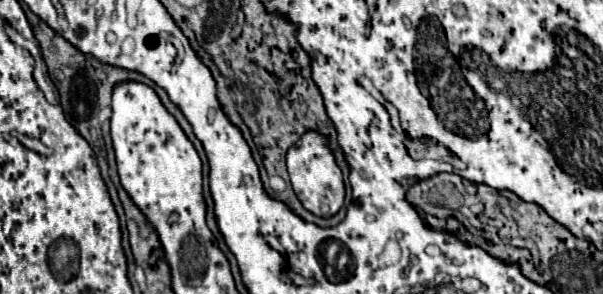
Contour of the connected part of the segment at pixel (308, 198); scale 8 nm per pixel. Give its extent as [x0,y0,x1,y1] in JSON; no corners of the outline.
[286,131,344,217]

